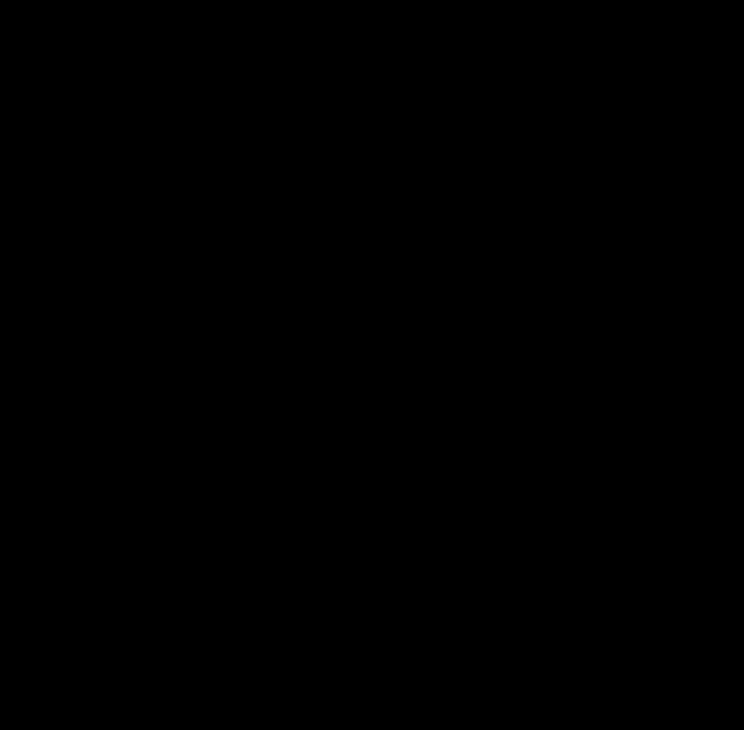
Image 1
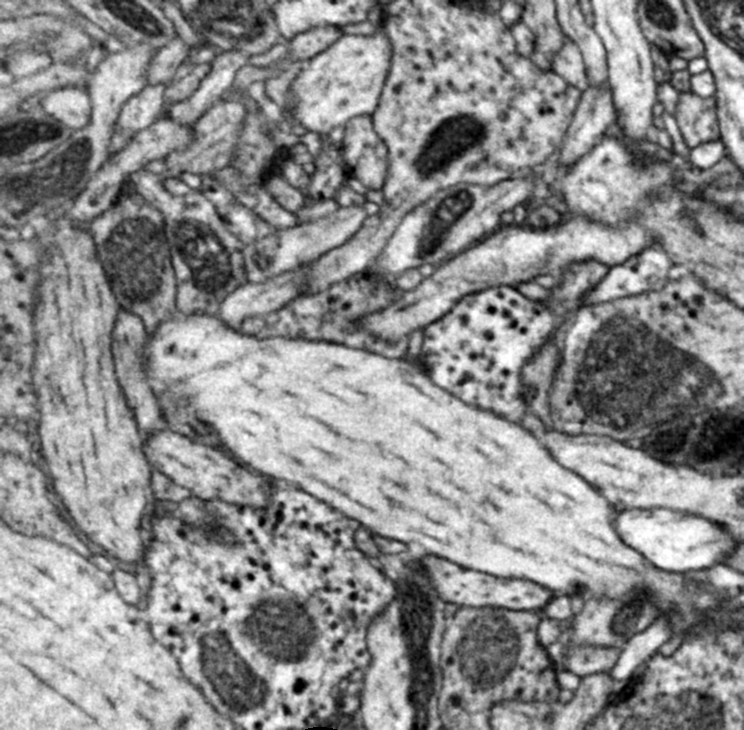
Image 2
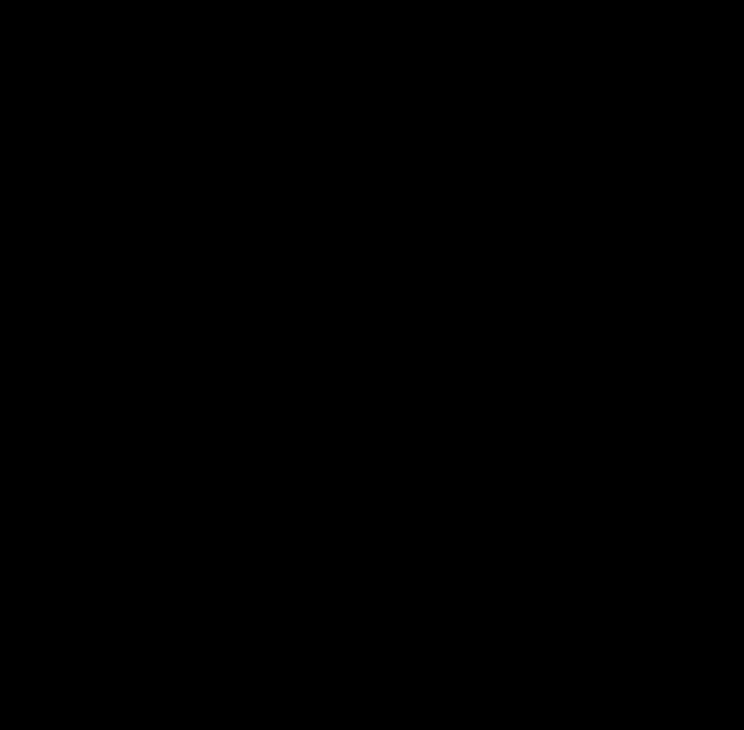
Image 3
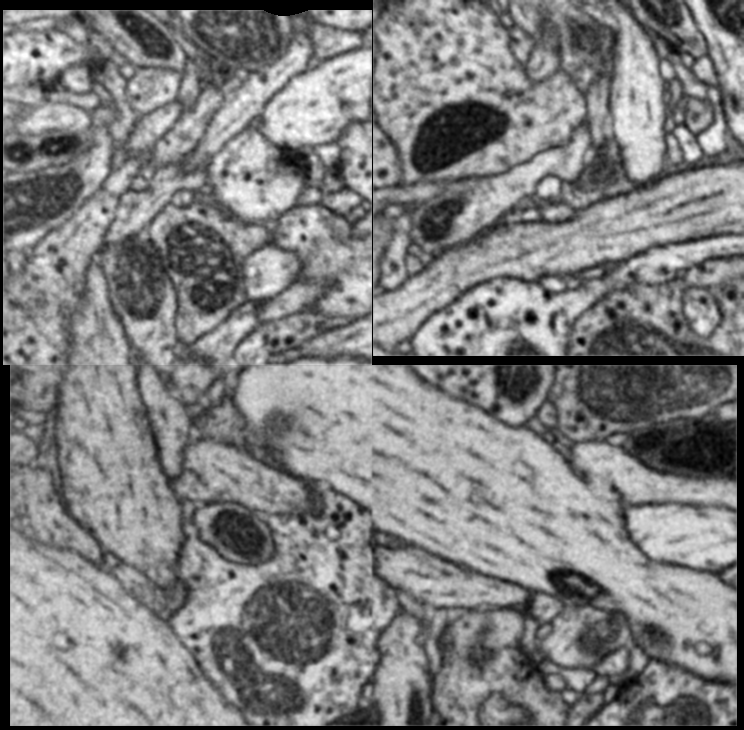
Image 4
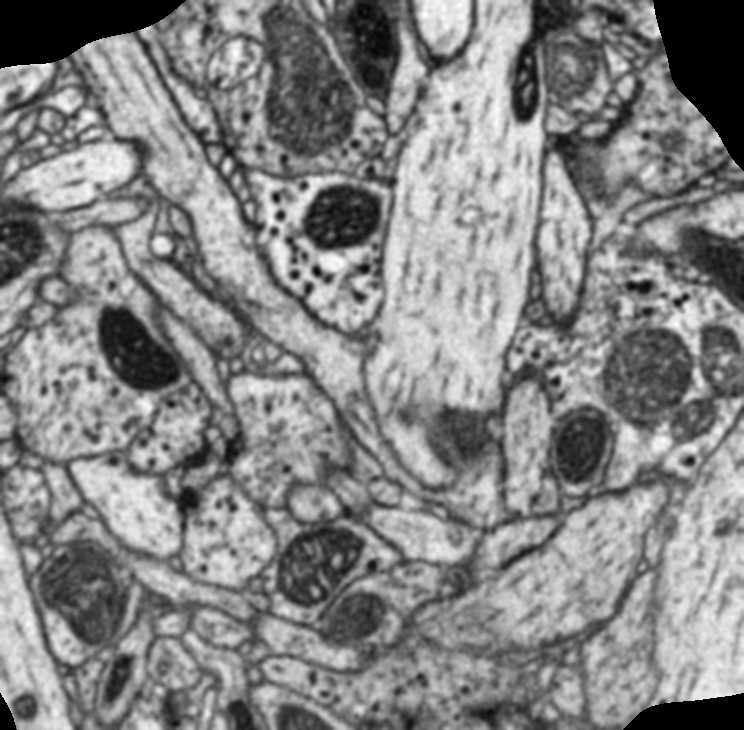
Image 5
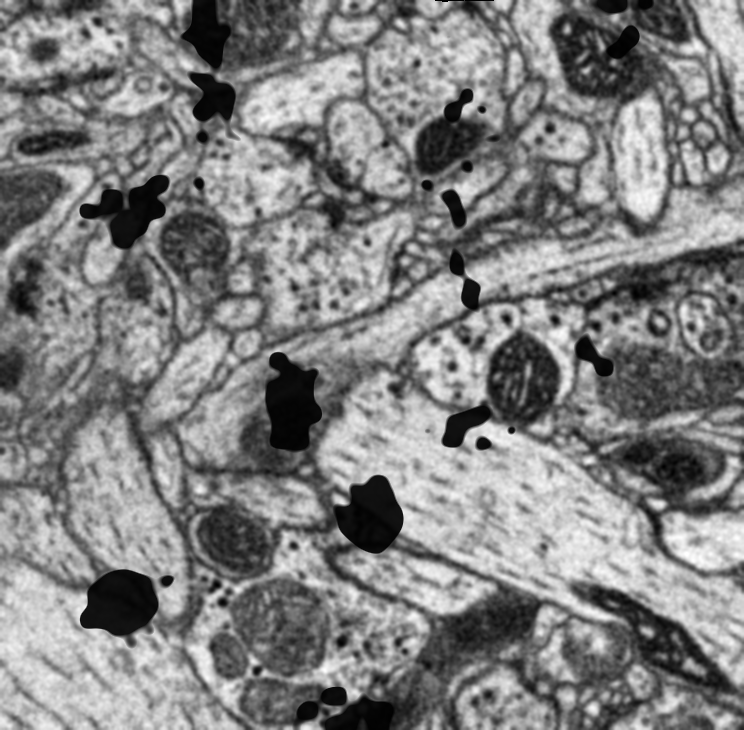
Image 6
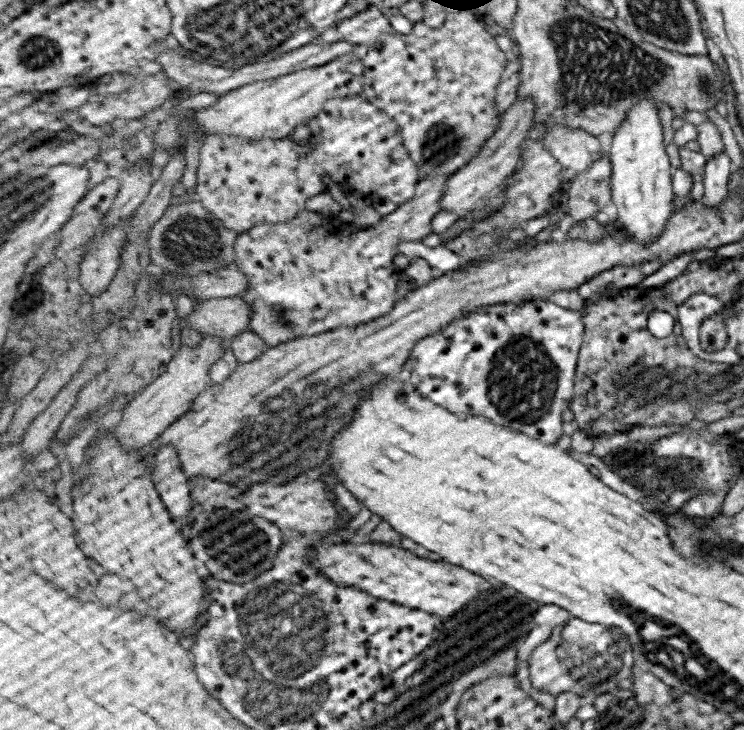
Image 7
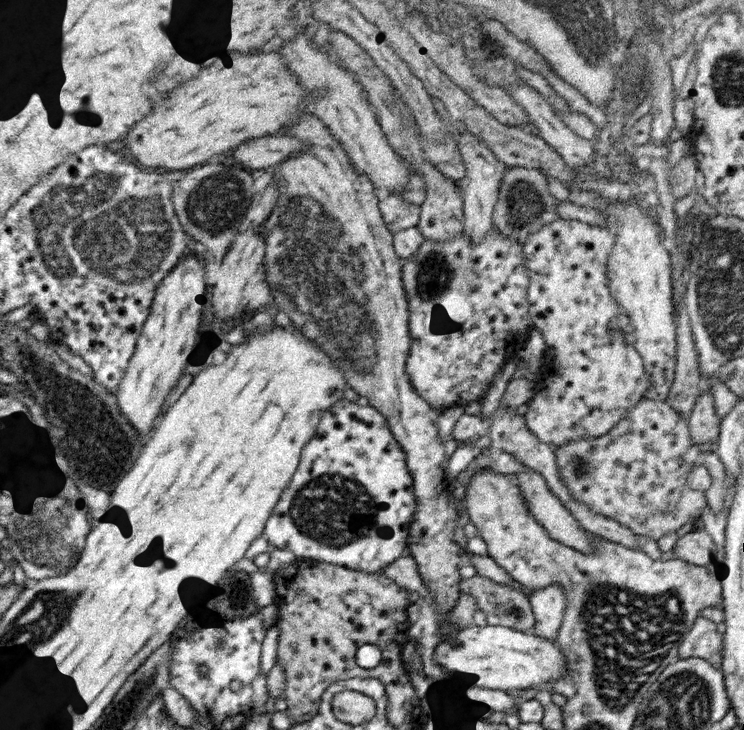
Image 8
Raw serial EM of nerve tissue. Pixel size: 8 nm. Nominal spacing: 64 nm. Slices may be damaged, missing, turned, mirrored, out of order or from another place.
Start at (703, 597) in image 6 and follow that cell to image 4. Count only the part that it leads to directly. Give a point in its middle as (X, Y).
(433, 469)

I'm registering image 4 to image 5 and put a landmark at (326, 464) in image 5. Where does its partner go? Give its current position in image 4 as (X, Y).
(293, 301)

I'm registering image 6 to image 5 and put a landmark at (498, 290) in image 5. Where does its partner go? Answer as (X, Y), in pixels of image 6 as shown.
(407, 508)

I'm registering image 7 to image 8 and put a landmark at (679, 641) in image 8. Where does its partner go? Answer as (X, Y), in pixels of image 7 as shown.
(597, 19)

